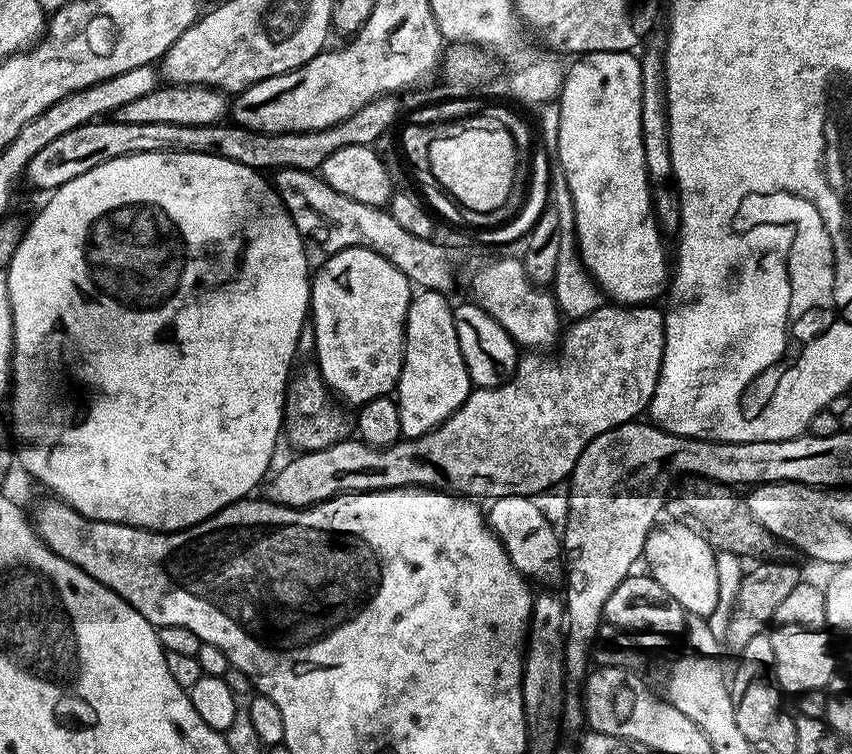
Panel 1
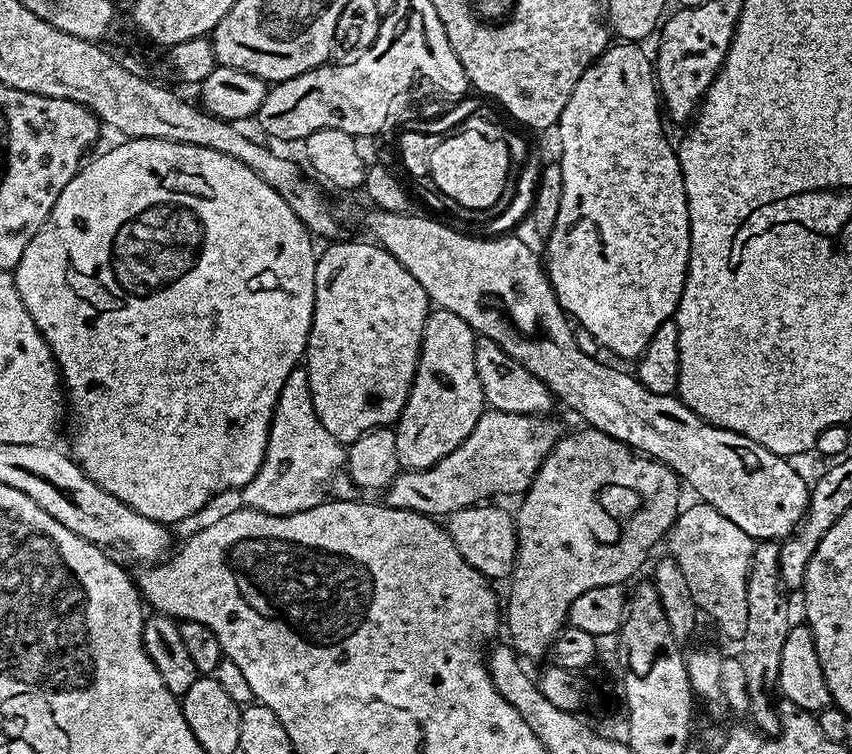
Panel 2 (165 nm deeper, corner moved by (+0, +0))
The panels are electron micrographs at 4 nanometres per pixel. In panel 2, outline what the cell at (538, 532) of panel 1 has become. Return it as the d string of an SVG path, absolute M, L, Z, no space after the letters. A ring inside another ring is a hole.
M496 502L472 504L462 510L454 510L446 518L446 527L458 554L474 566L489 581L507 581L516 567L516 521L511 511L499 508Z

